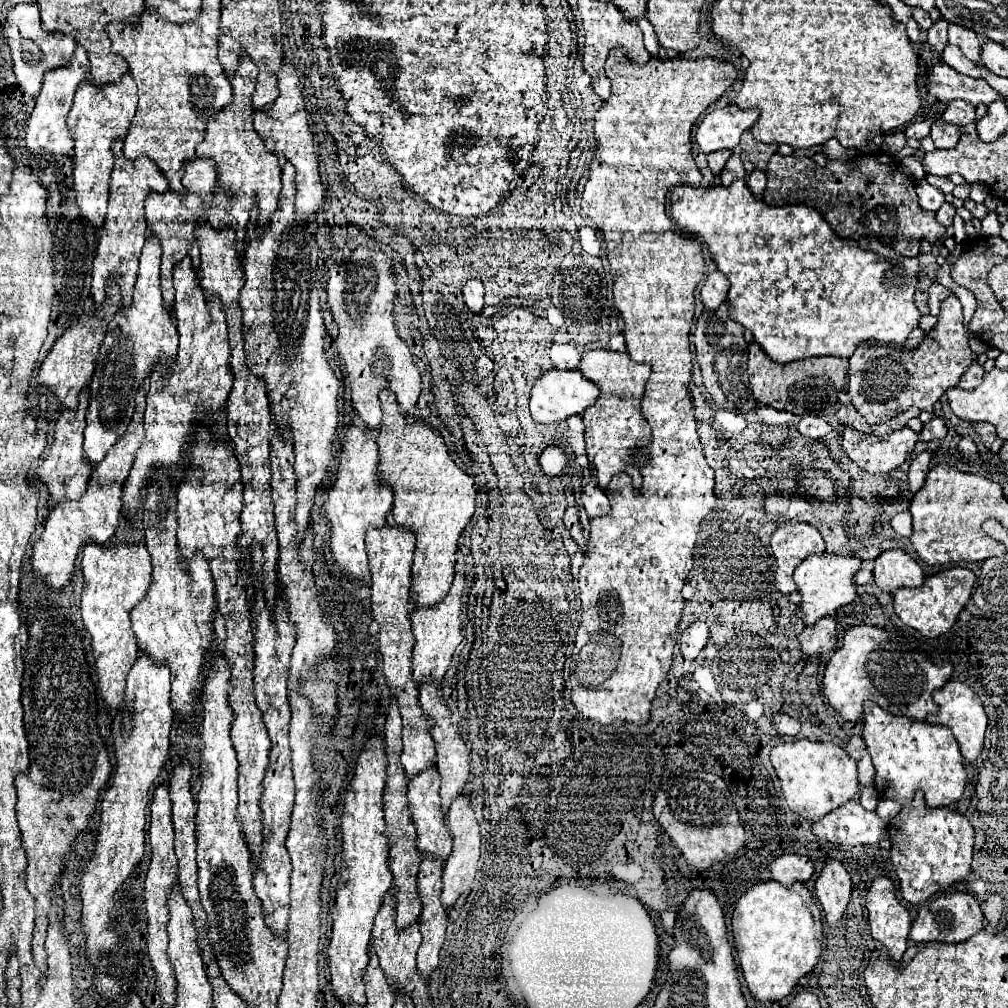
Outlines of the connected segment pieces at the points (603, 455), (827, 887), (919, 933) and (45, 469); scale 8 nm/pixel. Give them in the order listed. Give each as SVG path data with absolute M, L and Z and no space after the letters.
M592 349L582 355L578 369L586 379L600 387L598 401L590 405L582 415L586 425L586 455L590 459L590 465L596 469L598 485L604 489L608 481L620 471L630 473L634 483L640 485L640 471L628 459L636 449L648 443L650 429L640 413L640 397L644 393L644 385L652 373L652 367L648 363L632 361L626 353Z
M836 859L828 861L816 879L816 897L826 913L826 921L836 925L848 905L852 893L852 881L844 865Z
M948 893L940 895L922 905L918 917L912 923L910 939L914 943L922 941L942 941L942 943L962 943L968 937L976 935L984 927L984 915L980 911L980 903L972 893Z
M88 387L80 393L78 397L78 407L76 409L66 409L60 413L56 421L56 431L54 431L54 443L48 449L48 455L44 457L40 469L38 469L38 481L46 487L50 503L60 503L64 499L76 501L80 495L86 491L86 483L90 479L90 469L82 461L82 441L84 441L84 427L86 427L86 407L88 407Z

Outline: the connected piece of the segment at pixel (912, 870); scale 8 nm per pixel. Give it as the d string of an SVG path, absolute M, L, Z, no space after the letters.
M916 793L912 803L902 807L902 811L888 823L888 833L892 841L890 855L900 879L900 891L910 903L922 903L936 891L964 879L970 873L974 829L956 809L930 809L924 803L924 795Z

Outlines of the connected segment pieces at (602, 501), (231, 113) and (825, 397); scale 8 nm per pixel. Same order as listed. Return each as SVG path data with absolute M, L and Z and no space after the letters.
M588 483L584 487L584 491L582 491L582 505L584 505L584 511L588 513L590 519L606 515L610 511L608 497L596 483Z
M242 55L242 61L238 63L236 75L232 79L234 87L234 99L232 105L222 109L212 121L206 125L206 139L196 147L198 157L210 157L216 163L216 189L214 189L214 205L212 215L208 217L208 223L214 229L238 229L238 219L250 219L252 207L256 207L258 219L256 227L262 231L268 227L268 219L274 215L278 207L278 193L280 193L280 163L276 155L270 155L266 151L264 141L256 135L252 127L252 93L256 85L258 69L250 61L248 55Z
M752 343L748 351L748 373L750 373L752 395L760 405L768 405L778 411L790 411L794 415L830 417L840 407L838 395L846 391L848 359L816 357L816 359L802 359L802 361L780 365L774 363L760 349L758 343Z

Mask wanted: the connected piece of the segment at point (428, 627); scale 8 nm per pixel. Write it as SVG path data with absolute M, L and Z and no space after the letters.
M455 573L454 583L446 597L430 607L430 609L414 609L412 619L412 633L414 633L414 649L412 649L412 677L420 687L428 677L436 687L441 687L448 663L456 651L456 647L463 640L461 633L461 596L465 586L464 574Z

